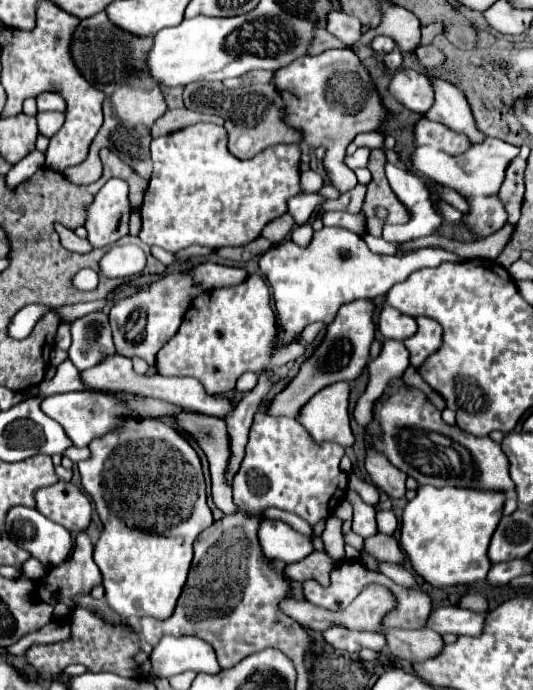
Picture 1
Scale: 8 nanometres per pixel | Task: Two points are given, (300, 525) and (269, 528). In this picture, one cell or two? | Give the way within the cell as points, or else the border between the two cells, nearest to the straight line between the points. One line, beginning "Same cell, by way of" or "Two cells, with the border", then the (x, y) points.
Two cells, with the border (261, 518), (283, 521), (284, 523), (290, 525), (290, 527), (292, 527), (293, 529), (298, 531), (298, 533), (302, 533), (302, 535), (311, 537)

